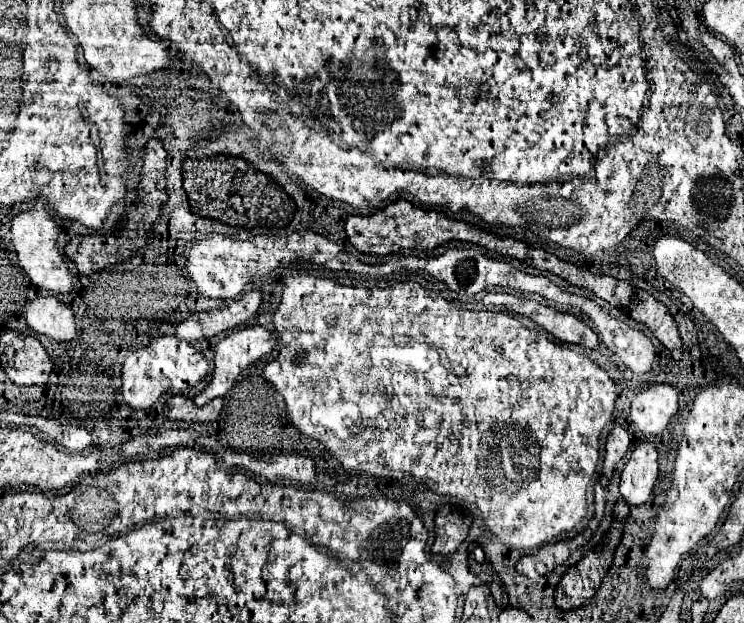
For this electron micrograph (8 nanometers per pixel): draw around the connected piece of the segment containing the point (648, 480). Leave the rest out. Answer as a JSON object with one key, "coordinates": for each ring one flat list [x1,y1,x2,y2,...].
{"coordinates":[[647,441,639,443,633,449,629,461,621,471,619,481,619,491,629,505,641,505,651,497,659,475,657,457,659,457,657,449,653,447,653,443]]}

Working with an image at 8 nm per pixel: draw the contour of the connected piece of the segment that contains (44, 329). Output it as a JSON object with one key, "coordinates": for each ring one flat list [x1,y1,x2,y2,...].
{"coordinates":[[57,295,39,297,33,303,25,305,27,325,53,341,71,341,77,333,73,311]]}

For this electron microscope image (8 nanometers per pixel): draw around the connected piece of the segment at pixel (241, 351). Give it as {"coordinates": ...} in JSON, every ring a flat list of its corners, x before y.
{"coordinates":[[261,325,233,331,217,345,215,369,227,369,227,373,241,373,251,363,259,361,265,355,271,355,275,347,275,335]]}

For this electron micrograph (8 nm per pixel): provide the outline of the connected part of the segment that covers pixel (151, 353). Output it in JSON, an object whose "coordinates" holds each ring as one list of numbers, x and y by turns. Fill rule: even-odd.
{"coordinates":[[165,335,155,339,151,345,133,351,125,357,121,367,121,389,123,401,137,411,149,409,161,395,169,391,185,391,195,387,209,375,209,361,191,343,177,339,175,335],[165,369,165,371,163,371]]}

